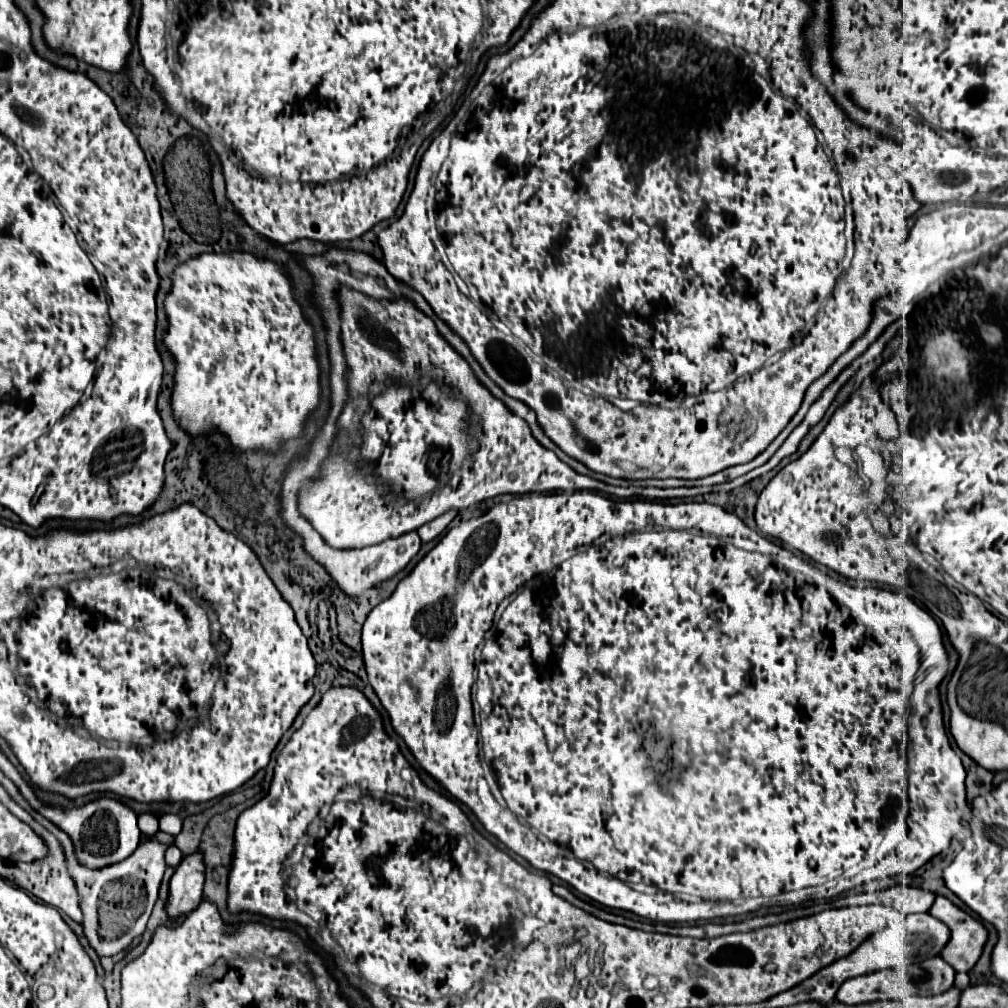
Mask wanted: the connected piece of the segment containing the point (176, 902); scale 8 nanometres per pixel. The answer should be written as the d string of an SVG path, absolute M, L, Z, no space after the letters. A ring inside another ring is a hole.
M200 852L182 858L170 880L170 898L166 902L166 912L174 920L180 914L192 912L202 900L204 886L204 858Z

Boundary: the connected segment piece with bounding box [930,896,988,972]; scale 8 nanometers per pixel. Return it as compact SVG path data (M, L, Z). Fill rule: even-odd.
M938 896L930 914L944 922L952 932L950 944L946 944L946 948L942 950L942 958L956 972L970 972L984 950L988 930L944 896Z

